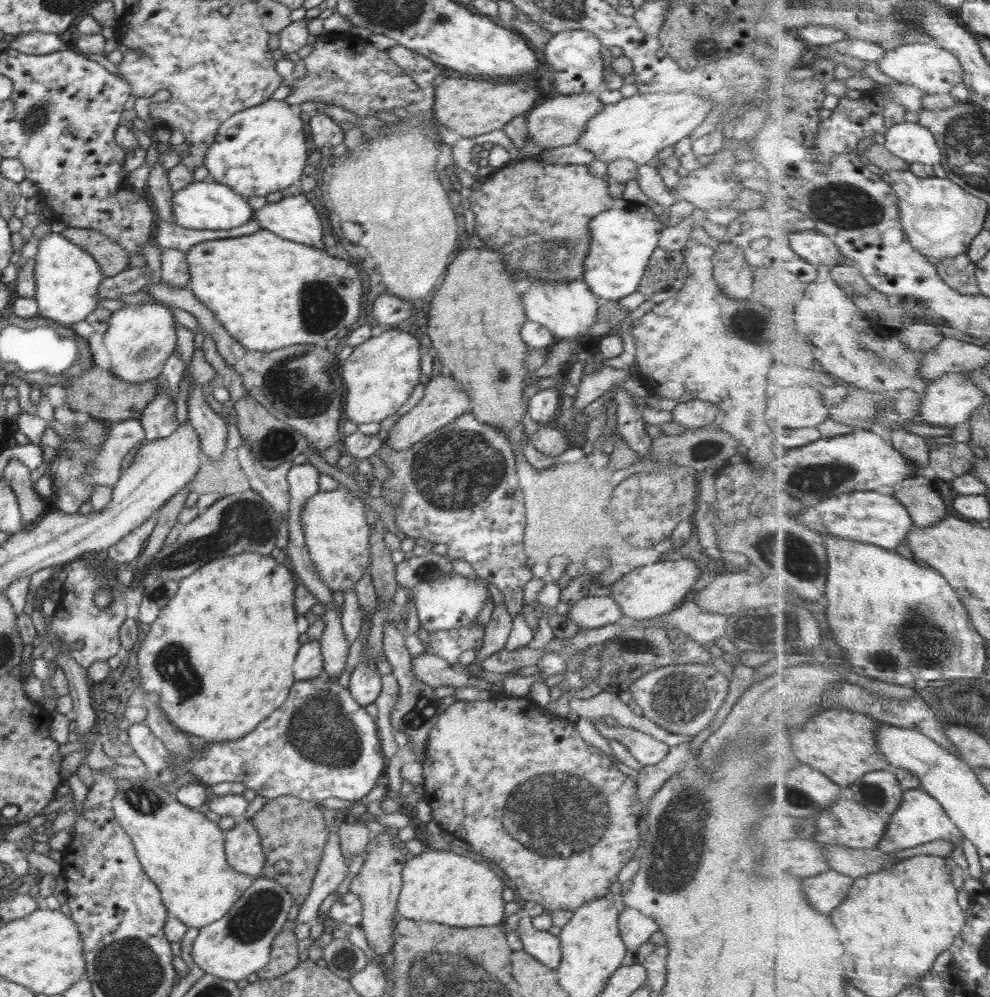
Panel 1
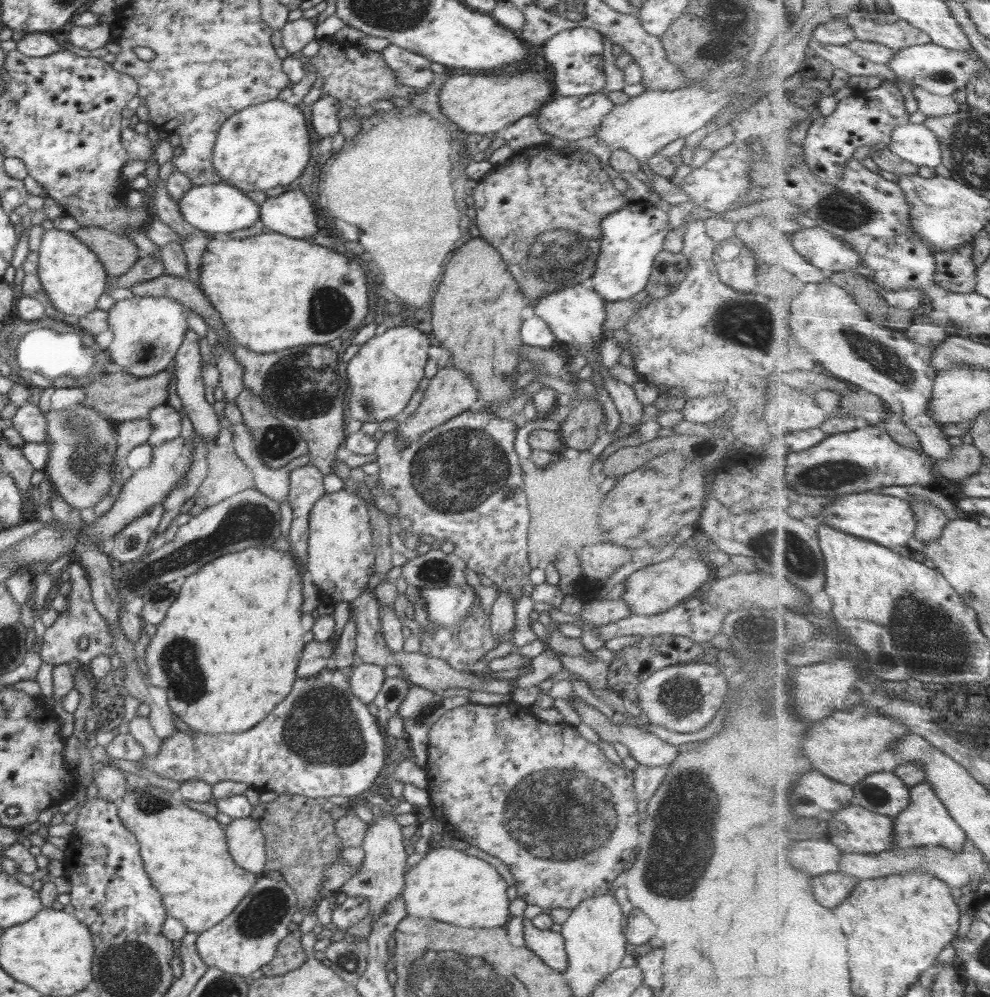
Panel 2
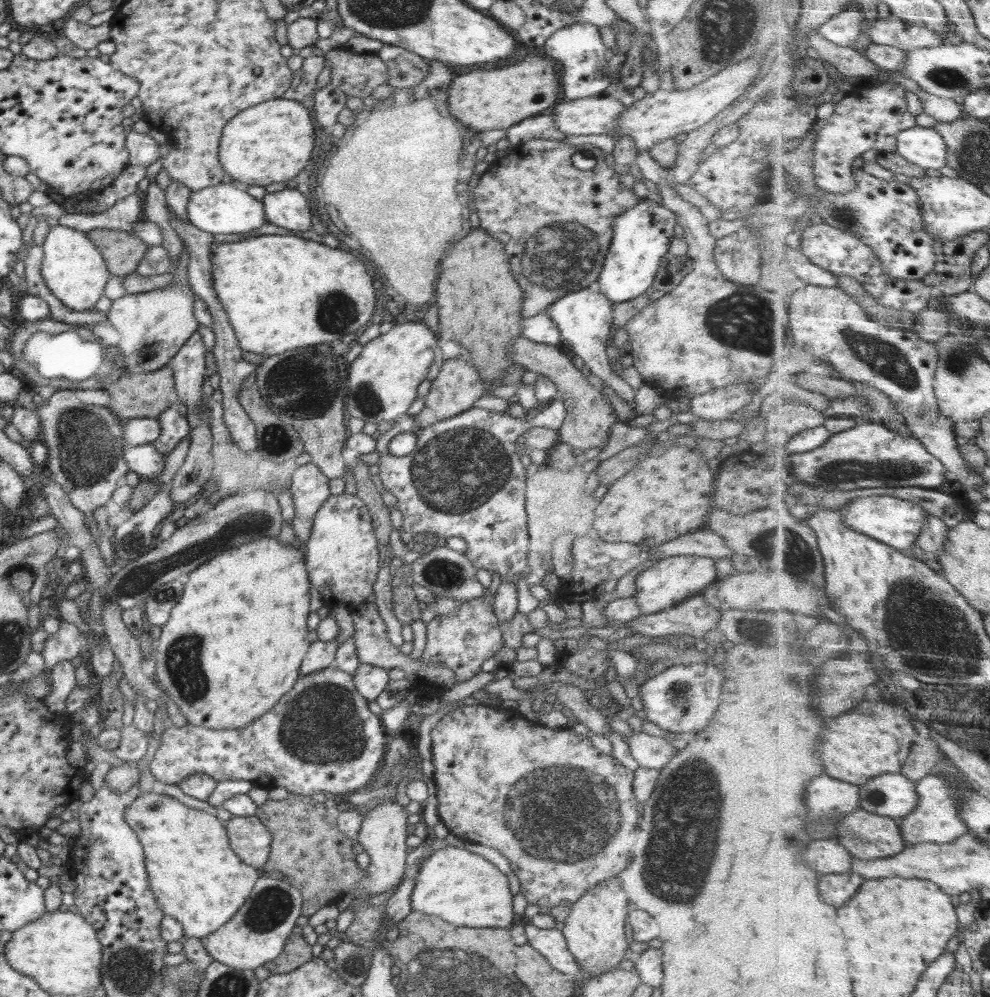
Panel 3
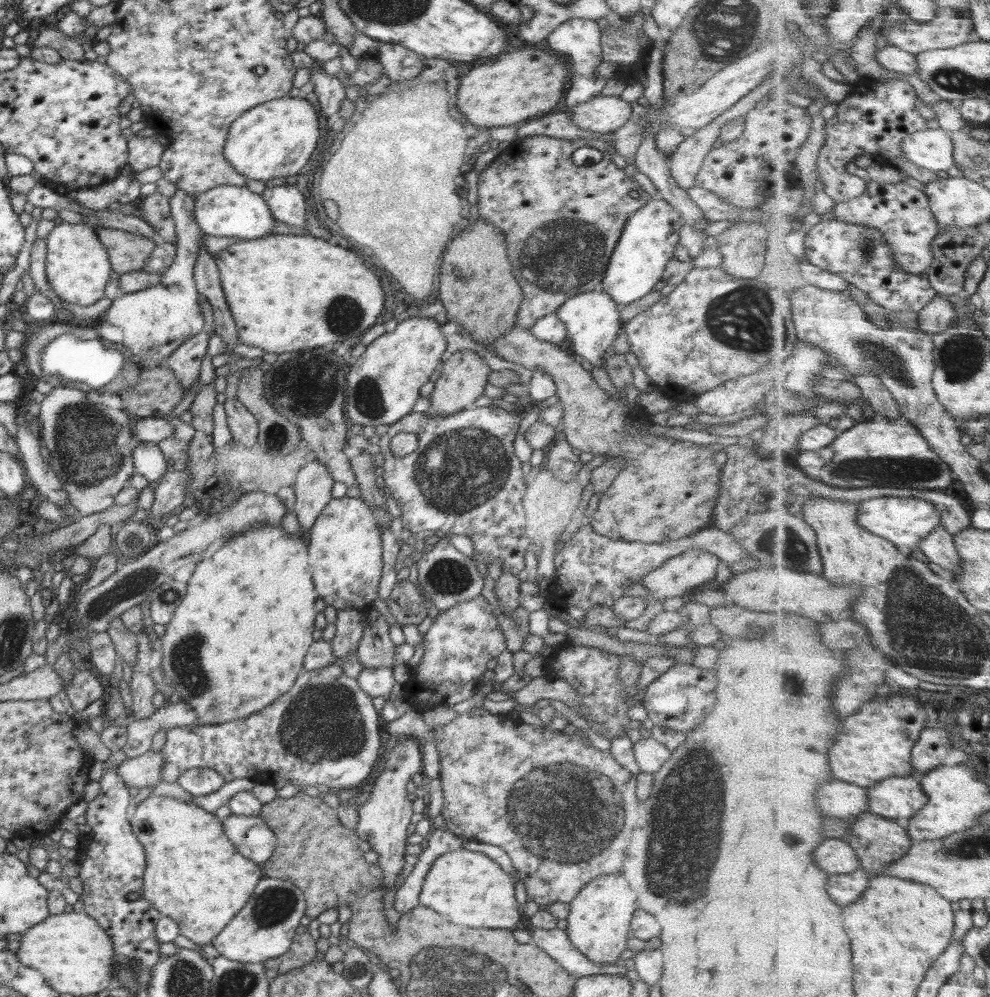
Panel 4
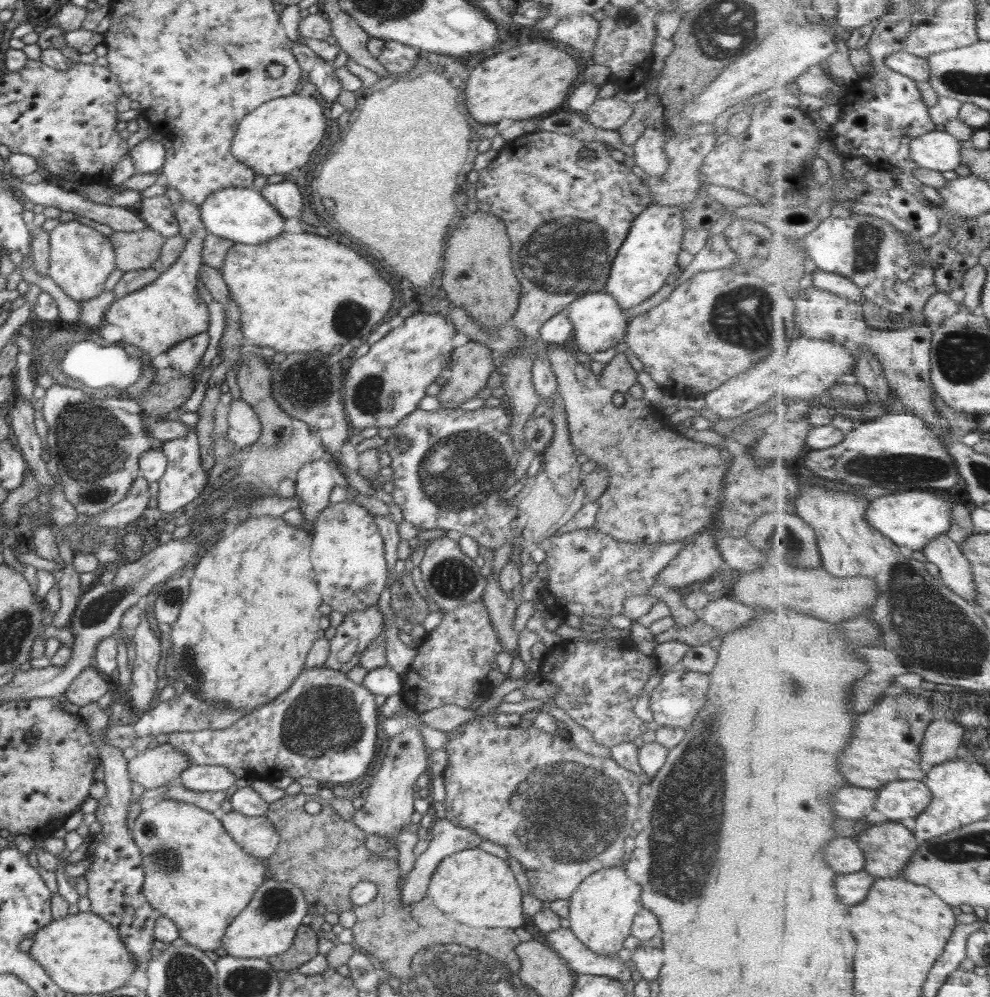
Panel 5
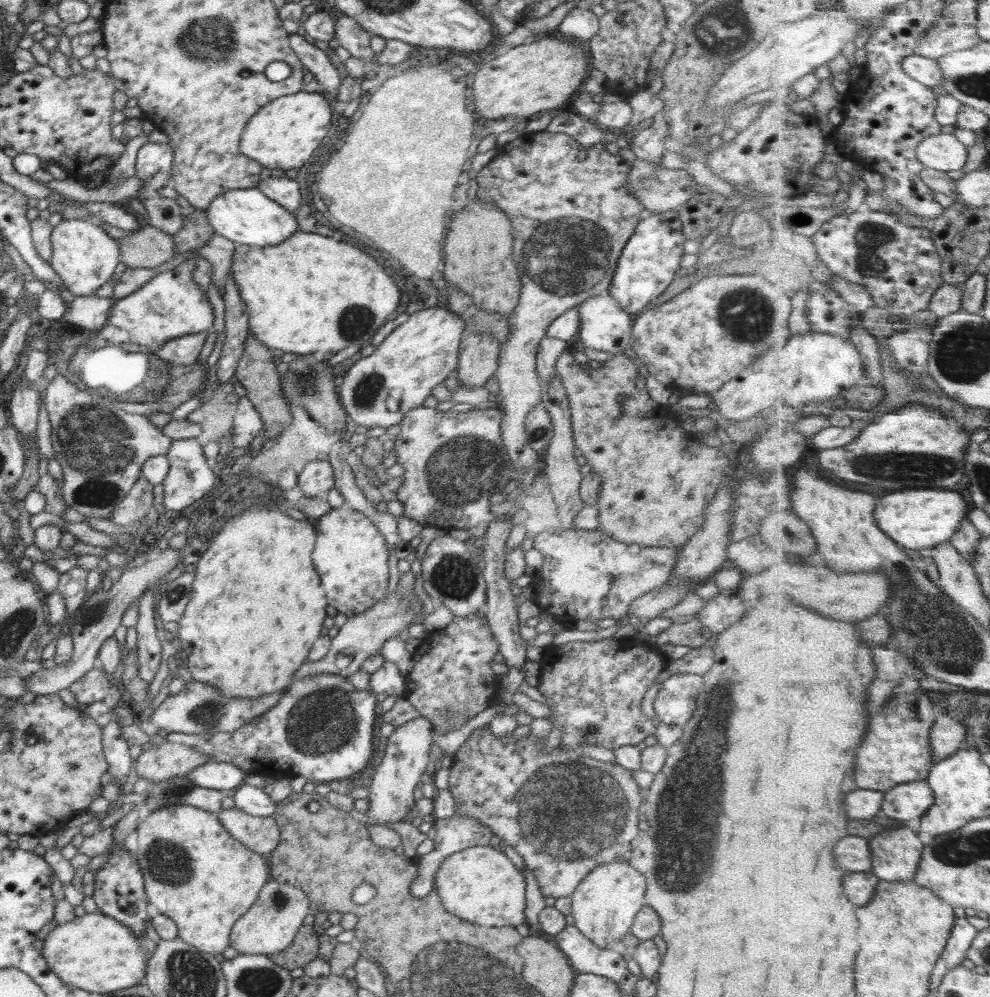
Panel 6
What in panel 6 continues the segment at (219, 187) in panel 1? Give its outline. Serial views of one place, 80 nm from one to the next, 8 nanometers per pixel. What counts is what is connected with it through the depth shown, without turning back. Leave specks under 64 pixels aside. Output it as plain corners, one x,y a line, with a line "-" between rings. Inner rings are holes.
257,188
242,190
228,190
216,196
208,212
208,222
212,224
214,233
227,238
235,245
247,246
278,246
286,242
292,234
298,231
296,216
286,211
280,204
264,196

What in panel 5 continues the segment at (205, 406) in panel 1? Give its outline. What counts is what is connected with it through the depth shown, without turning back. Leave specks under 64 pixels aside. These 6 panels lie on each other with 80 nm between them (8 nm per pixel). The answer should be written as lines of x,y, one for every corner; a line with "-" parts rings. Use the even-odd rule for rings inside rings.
203,332
171,346
164,352
168,357
170,367
179,370
182,374
191,374
204,356
208,341
208,333

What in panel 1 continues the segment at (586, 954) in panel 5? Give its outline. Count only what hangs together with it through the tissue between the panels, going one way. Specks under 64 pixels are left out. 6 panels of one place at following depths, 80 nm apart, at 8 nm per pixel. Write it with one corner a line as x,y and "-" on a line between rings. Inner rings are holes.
528,914
520,916
516,934
522,941
524,952
531,954
548,968
558,968
562,960
559,936
552,936
548,931
536,929

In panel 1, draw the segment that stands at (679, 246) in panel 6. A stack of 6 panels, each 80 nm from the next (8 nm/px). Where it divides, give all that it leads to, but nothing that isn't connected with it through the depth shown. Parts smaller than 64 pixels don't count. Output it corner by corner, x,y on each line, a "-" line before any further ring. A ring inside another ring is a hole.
629,203
626,208
606,210
592,217
590,222
592,244
588,258
583,260
583,281
600,299
618,301
638,291
639,282
652,252
658,248
660,236
667,225
645,205

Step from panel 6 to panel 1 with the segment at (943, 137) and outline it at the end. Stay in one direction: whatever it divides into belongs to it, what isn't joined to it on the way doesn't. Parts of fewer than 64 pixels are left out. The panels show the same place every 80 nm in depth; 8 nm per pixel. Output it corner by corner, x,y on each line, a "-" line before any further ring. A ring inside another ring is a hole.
903,122
885,136
886,148
904,160
922,165
943,163
943,147
934,132
919,122

